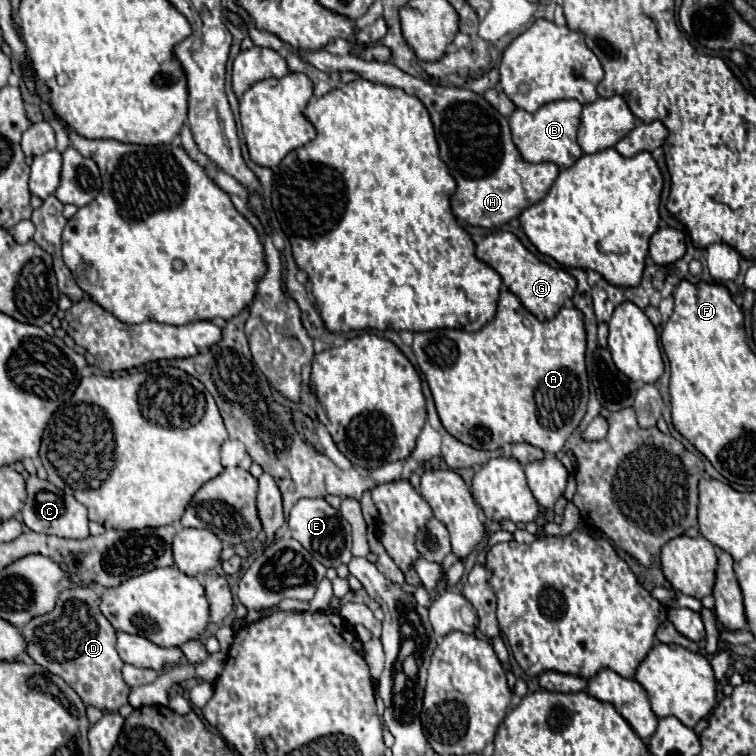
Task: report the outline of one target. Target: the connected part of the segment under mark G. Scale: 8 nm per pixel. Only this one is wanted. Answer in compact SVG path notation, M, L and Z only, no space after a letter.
M499 230L499 232L491 232L487 234L479 244L477 244L477 250L475 250L477 258L483 260L485 264L489 264L493 270L499 272L499 276L503 278L505 286L517 294L523 302L523 306L533 312L539 320L551 320L559 310L561 306L565 304L565 300L569 300L577 288L577 280L561 270L561 268L553 268L545 262L541 262L535 254L531 254L523 244L521 240L511 234L511 232L505 232L505 230Z

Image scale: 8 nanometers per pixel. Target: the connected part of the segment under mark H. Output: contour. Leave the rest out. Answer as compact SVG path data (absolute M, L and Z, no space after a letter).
M297 50L301 60L313 64L323 72L353 72L369 82L379 82L387 86L403 88L407 94L417 96L429 110L431 120L435 124L437 142L441 150L441 158L449 166L453 178L457 180L457 192L451 198L453 212L459 220L471 226L483 228L499 228L507 224L511 218L517 218L525 208L539 202L555 182L559 174L559 166L553 162L531 164L525 162L519 154L517 146L511 140L509 122L501 116L481 94L475 94L467 88L445 88L433 86L421 78L415 78L403 70L399 70L391 62L367 62L357 54L335 56L327 50L305 52Z

